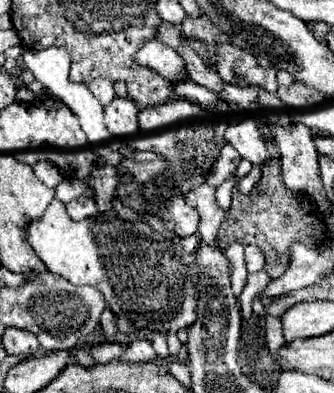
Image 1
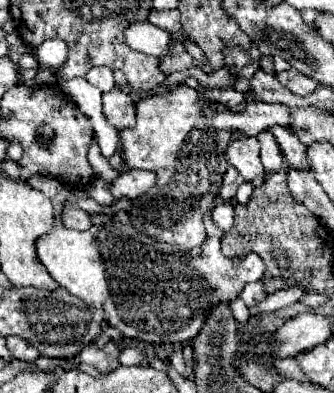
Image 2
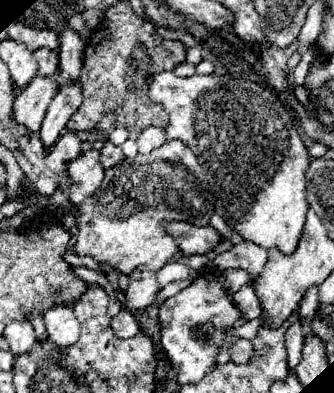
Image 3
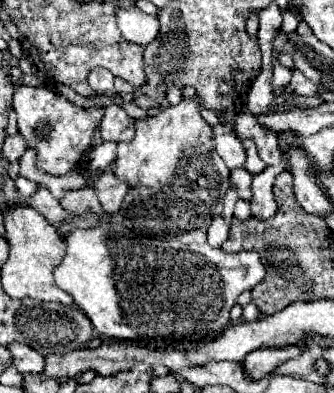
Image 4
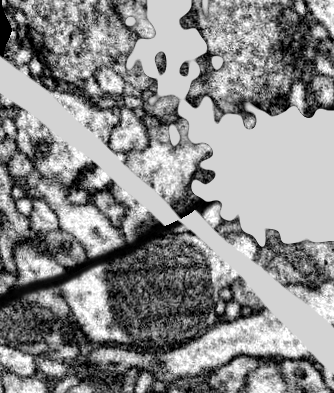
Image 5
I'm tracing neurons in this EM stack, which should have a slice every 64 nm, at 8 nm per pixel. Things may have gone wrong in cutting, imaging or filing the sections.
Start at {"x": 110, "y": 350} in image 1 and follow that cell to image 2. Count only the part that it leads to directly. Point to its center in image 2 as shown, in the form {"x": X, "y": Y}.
{"x": 131, "y": 357}

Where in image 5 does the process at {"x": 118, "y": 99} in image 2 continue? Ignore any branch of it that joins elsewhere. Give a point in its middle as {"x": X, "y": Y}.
{"x": 130, "y": 134}

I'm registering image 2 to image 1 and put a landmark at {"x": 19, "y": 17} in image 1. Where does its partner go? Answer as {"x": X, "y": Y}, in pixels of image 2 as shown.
{"x": 18, "y": 8}

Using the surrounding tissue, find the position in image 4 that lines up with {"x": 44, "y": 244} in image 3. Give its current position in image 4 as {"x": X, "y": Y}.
{"x": 214, "y": 74}

